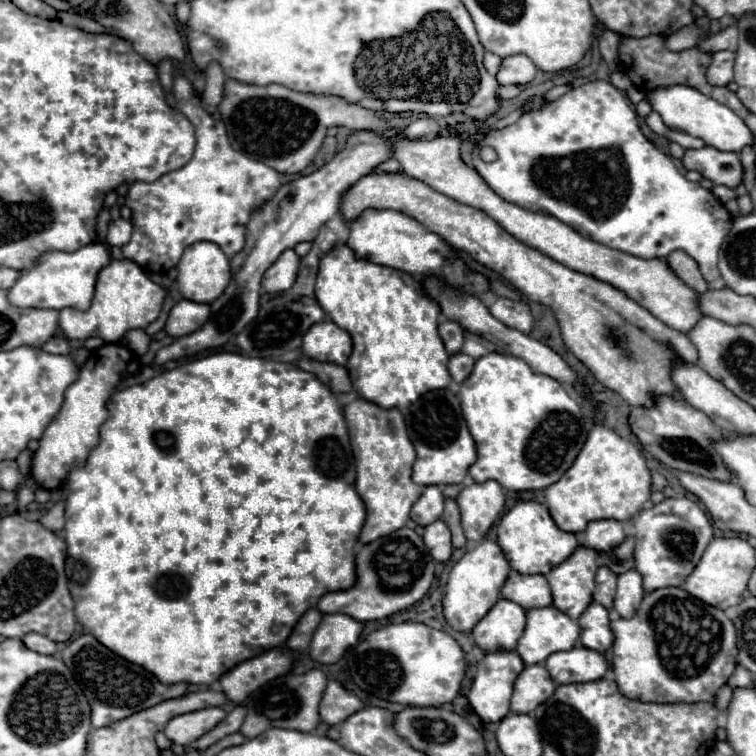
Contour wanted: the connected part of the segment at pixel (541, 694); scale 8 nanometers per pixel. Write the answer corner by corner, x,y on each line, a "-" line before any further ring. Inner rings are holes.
544,664
526,666
518,680
514,682
514,694
512,694
512,706
510,710
516,714
530,714
536,706
546,702
550,694
554,694
556,684
546,674

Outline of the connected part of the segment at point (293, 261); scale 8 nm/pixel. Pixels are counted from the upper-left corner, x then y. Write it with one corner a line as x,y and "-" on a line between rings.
286,250
266,270
262,286
266,288
266,292
284,292
296,282
298,270
300,270
300,256
294,250

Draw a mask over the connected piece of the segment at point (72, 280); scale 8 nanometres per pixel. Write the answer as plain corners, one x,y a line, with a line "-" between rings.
92,242
76,252
42,254
34,268
20,272
18,282
8,290
8,300
18,308
62,310
66,306
74,306
76,310
86,310
94,296
94,278
98,278
98,270
102,270
106,262
110,262
110,250
102,242

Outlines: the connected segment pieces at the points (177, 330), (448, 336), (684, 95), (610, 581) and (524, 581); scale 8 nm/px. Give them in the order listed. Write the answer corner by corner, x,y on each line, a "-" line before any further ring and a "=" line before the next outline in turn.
180,300
168,316
166,322
166,332
174,338
192,334
194,330
200,330
206,322
206,318
210,316
210,306
202,306
198,302
190,302
190,300
=
444,320
438,330
440,330
440,338
444,340
444,346
446,346
448,354
460,352
462,344
464,344
464,330
462,330
462,326
458,322
454,322
454,320
=
672,86
672,88
656,88
650,92
652,108
662,116
664,124
672,130
686,132
690,136
696,136
704,140
706,146
724,150
724,152
740,152
744,146
754,144
754,134
750,128
742,122
740,116
736,116
728,106
704,96
702,92
690,88
690,86
=
600,566
596,574
596,590
594,590
594,602
598,602
604,608
612,608
616,592
616,574
608,566
=
516,570
510,572
510,576
502,588
502,598
520,604
524,610
542,608
542,606
552,604
550,586
544,576
540,576
540,574
522,576

